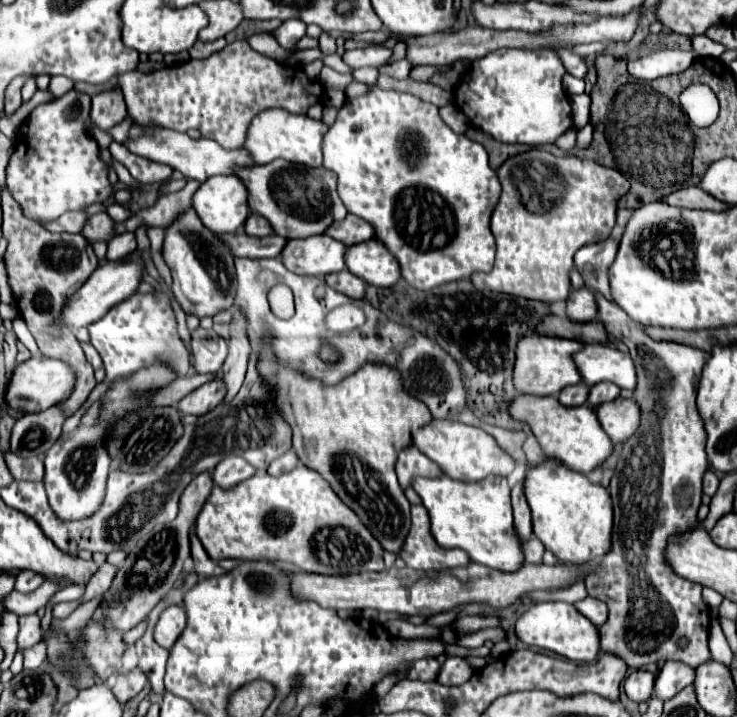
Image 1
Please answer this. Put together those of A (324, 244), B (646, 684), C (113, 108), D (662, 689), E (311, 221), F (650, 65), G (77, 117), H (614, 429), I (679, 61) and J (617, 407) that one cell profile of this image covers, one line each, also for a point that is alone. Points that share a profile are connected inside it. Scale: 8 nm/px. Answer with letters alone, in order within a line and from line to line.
A
B
C
D
E
F I
G
H J

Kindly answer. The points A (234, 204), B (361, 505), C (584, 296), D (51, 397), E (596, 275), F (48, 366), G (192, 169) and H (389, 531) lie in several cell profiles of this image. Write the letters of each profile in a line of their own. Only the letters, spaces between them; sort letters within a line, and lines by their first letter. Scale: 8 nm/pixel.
A
B H
C
D F
E
G

